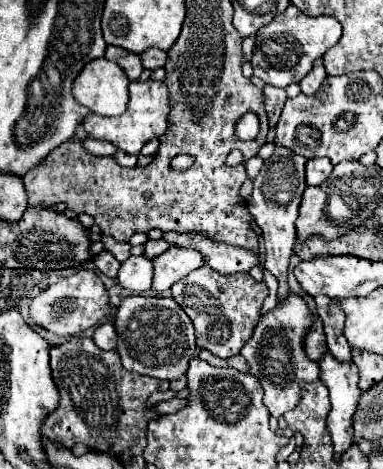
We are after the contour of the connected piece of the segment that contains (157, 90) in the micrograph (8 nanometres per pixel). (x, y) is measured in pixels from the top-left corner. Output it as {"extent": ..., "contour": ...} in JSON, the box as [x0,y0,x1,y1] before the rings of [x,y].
{"extent":[84,81,170,155],"contour":[[[134,81],[130,83],[130,101],[128,109],[118,117],[102,117],[102,115],[88,115],[84,119],[84,129],[92,139],[102,139],[112,143],[116,149],[122,149],[126,153],[138,155],[140,149],[154,137],[164,135],[166,131],[166,117],[170,111],[168,101],[168,89],[160,81]]]}

